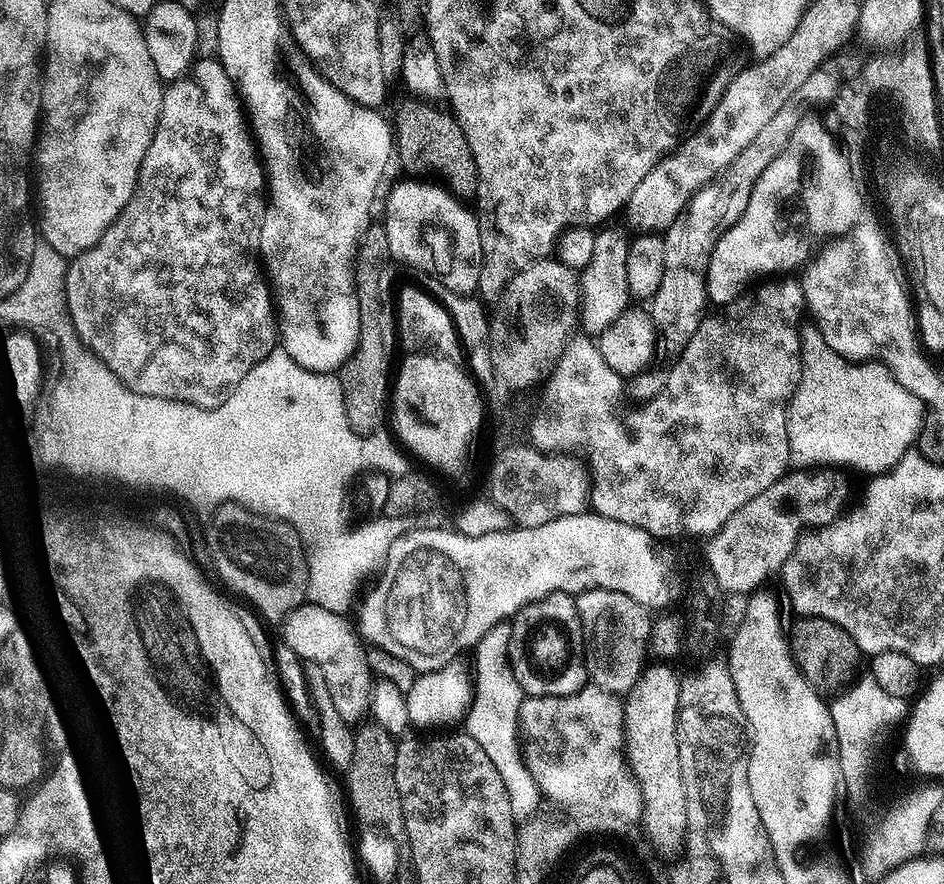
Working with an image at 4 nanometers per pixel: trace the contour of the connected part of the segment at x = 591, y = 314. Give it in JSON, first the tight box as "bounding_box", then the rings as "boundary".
{"bounding_box":[578,228,630,338],"boundary":[[[607,228],[596,232],[594,254],[590,254],[590,262],[578,276],[580,282],[578,324],[587,335],[593,338],[605,332],[630,307],[628,283],[626,282],[626,254],[630,240],[622,233]]]}

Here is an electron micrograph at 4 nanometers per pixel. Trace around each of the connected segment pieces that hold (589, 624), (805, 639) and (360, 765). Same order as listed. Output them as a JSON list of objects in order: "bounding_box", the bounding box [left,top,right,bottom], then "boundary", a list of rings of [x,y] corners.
[{"bounding_box":[576,588,653,694],"boundary":[[[592,588],[588,592],[579,593],[576,605],[586,629],[586,644],[592,659],[591,683],[607,692],[627,694],[639,682],[646,667],[648,639],[653,622],[649,609],[618,590],[605,588]]]},{"bounding_box":[790,616,862,694],"boundary":[[[806,616],[795,621],[797,624],[790,628],[790,643],[792,657],[796,659],[804,676],[813,688],[821,694],[840,694],[857,679],[860,671],[862,653],[860,647],[834,622],[817,616]]]},{"bounding_box":[346,722,404,826],"boundary":[[[369,722],[368,725],[365,726],[364,729],[361,730],[360,733],[355,733],[355,748],[350,755],[350,761],[352,761],[352,765],[348,768],[348,792],[346,788],[346,800],[349,805],[352,804],[356,807],[356,812],[361,816],[364,820],[373,820],[376,824],[397,824],[397,826],[403,825],[404,822],[404,802],[400,794],[400,790],[396,785],[396,746],[397,741],[394,739],[394,736],[387,732],[386,729],[380,727],[375,722]]]}]

